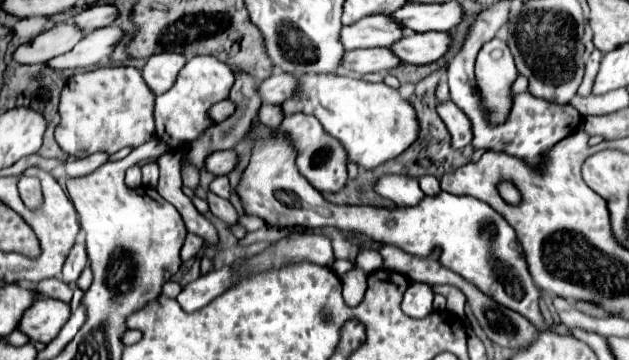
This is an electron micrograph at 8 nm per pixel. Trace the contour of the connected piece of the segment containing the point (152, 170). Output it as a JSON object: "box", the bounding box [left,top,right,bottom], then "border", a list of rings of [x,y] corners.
{"box":[141,163,159,188],"border":[[[147,163],[141,168],[142,184],[149,188],[156,188],[159,180],[159,166],[157,163]]]}

